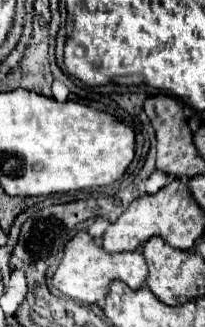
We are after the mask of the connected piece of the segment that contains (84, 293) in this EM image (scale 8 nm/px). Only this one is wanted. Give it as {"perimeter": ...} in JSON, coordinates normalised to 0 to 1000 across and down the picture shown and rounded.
{"perimeter":[[[376,706],[376,719],[327,743],[317,780],[298,792],[298,810],[278,817],[259,841],[259,872],[288,878],[288,890],[366,920],[395,927],[483,927],[532,896],[532,865],[551,853],[610,859],[639,884],[678,884],[707,865],[707,841],[727,841],[707,786],[688,774],[551,774],[532,780],[493,743],[473,743],[424,706]]]}

